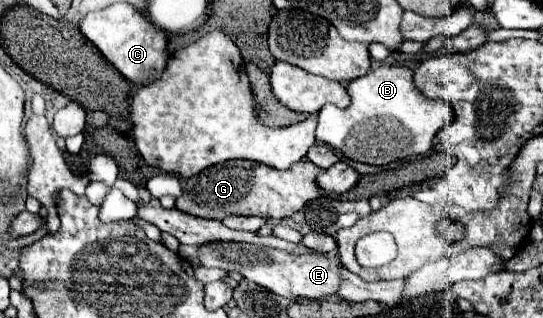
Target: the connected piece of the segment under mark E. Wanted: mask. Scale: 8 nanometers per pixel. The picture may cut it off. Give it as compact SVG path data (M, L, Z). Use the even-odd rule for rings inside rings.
M217 241L199 245L199 263L203 267L219 267L225 271L237 271L247 279L253 281L281 297L289 299L323 299L333 297L339 291L339 267L341 261L333 253L305 253L295 255L287 251L279 251L273 247L253 245L253 243L237 243L237 241Z

